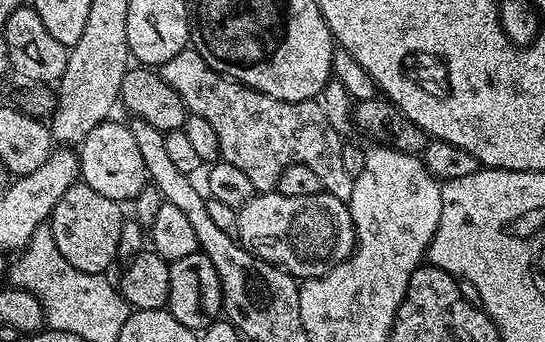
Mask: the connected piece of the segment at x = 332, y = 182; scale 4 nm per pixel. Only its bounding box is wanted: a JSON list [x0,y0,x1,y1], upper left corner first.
[159,45,354,201]

